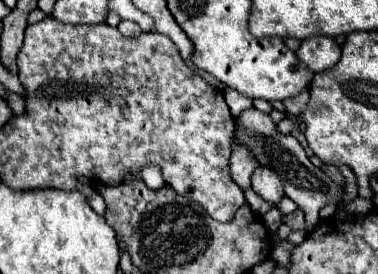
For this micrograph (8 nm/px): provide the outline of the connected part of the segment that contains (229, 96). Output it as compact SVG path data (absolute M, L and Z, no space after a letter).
M226 88L226 90L224 90L224 96L226 96L226 102L228 102L234 118L238 118L244 110L252 108L252 100L246 98L246 96L240 96L240 94L238 94L236 90L232 90L232 88Z

